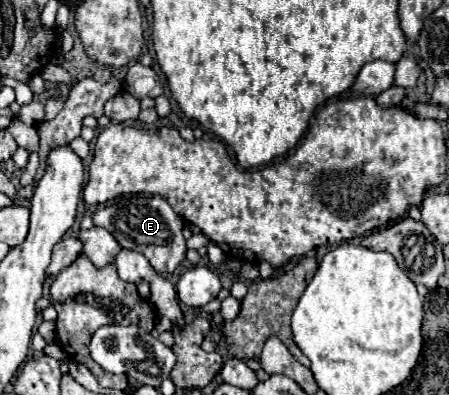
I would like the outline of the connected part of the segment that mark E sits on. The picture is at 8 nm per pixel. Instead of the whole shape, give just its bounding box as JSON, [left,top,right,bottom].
[94,195,186,273]

